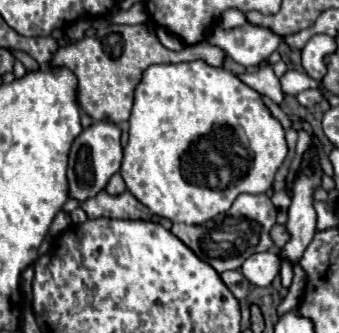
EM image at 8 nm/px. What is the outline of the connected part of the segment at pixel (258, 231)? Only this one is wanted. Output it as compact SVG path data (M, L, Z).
M240 194L228 212L204 224L172 224L172 234L178 236L200 260L208 262L218 274L224 270L238 270L240 264L258 252L272 248L270 228L276 224L276 206L266 194Z

